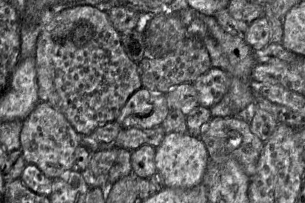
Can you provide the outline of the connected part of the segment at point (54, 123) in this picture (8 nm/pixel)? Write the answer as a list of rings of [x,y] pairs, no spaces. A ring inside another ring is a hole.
[[[40,101],[22,121],[20,142],[26,162],[36,165],[48,178],[55,179],[74,169],[75,151],[81,145],[81,134],[60,111]]]

